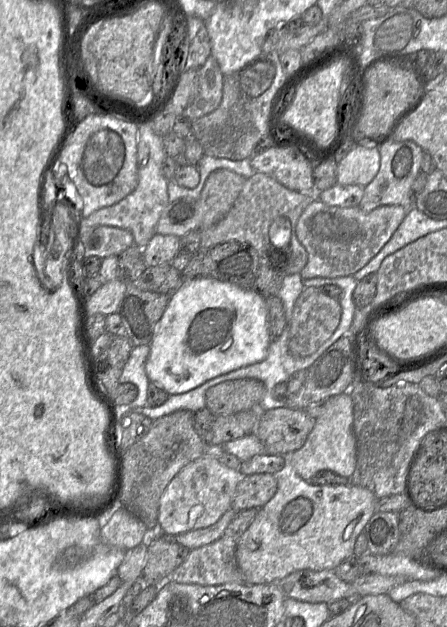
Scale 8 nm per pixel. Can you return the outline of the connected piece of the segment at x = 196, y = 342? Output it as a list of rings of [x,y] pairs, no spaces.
[[[216,279],[183,280],[169,295],[166,309],[155,326],[145,373],[150,383],[162,388],[168,395],[183,394],[208,380],[263,361],[270,343],[264,298]]]

